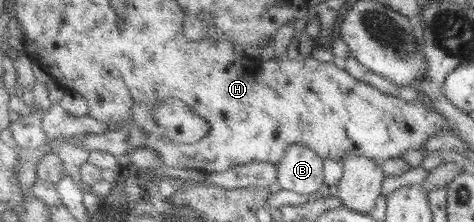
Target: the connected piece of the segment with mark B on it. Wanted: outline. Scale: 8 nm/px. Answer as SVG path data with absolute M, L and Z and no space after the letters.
M292 145L279 165L282 188L302 195L319 194L326 184L327 159L306 145Z

